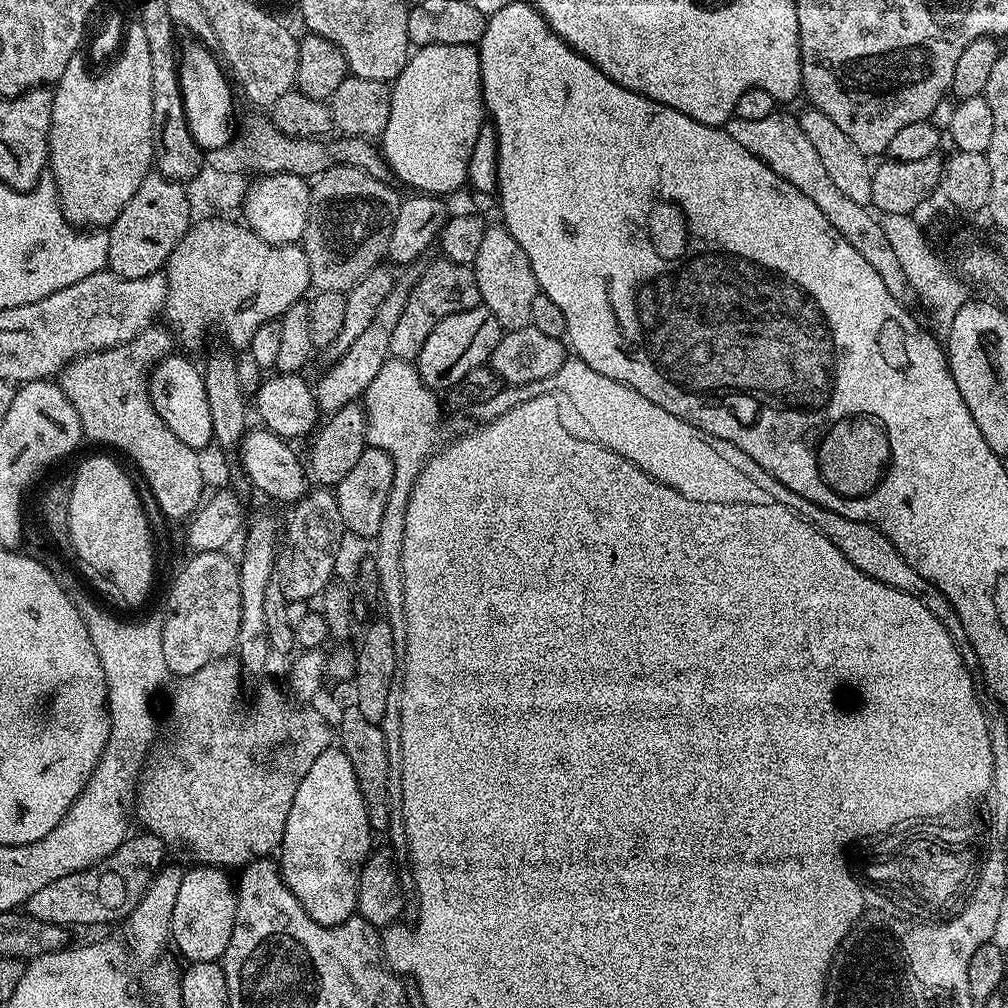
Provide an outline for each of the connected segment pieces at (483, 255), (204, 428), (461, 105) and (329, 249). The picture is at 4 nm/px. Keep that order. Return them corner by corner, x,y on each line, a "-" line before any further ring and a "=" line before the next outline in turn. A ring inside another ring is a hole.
497,226
497,228
485,227
482,246
478,250
478,258
474,267
483,307
489,308
495,314
501,329
503,331
512,331
529,327
531,325
530,310
534,306
534,298
538,294
538,285
534,278
530,258
526,258
526,250
522,250
522,246
518,246
514,234
510,234
507,228
503,226
=
173,354
161,360
155,368
151,369
148,378
148,397
158,410
158,418
186,442
186,446
203,450
209,443
213,443
212,423
210,422
210,402
206,402
206,386
204,374
199,367
196,368
184,356
=
428,45
417,47
408,57
405,68
400,75
391,81
390,91
392,101
390,102
390,122
386,122
386,130
382,137
382,151
384,161
388,163
391,175
397,176
404,184
409,184
409,189
415,190
420,194
431,194
441,198
447,197
447,192
456,192
460,187
467,185
468,167
472,155
480,144
480,128
486,123
486,109
484,107
484,97
480,90
480,50
473,45
=
333,166
315,177
310,184
310,210
302,247
306,262
310,262
312,288
316,292
342,292
347,294
370,270
374,270
388,256
390,234
398,218
401,197
391,188
391,183
374,178
360,168

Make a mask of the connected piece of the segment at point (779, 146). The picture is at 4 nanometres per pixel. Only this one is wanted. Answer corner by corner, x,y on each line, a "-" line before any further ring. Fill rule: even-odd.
777,110
770,114
770,118
733,118
728,121
726,130
730,138
734,138
734,142
746,146
750,154
754,154
766,166
770,166
774,174
786,178
786,182
802,190
802,194
806,194
806,198
810,198
810,202
814,202
814,206
818,206
818,210
826,214
834,230
838,230
838,234
842,234
842,238
846,238
846,242
850,242
850,246
854,246
854,250
858,250
858,254
862,254
862,258
866,258
866,262
870,262
870,266
878,270
878,278
882,278
886,290
894,294
899,304
908,306
917,299
915,290
907,280
906,273
902,270
902,265
898,262
898,257
894,254
879,219
865,205
846,198
846,194
842,194
842,190
834,186
834,181
822,167
810,138
802,134
802,126
795,115
787,116
784,110

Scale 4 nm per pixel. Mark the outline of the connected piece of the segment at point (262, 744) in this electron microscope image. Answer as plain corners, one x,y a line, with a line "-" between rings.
229,654
223,656
221,660
210,662
210,666
202,666
202,670
189,676
179,677
175,681
176,685
172,688
172,756
158,761
153,766
152,773
148,777
145,775
139,781
134,792
134,816
135,819
136,816
140,819
139,827
143,831
152,832
159,840
163,840
165,845
181,844
182,847
189,848
200,859
197,861
208,866
219,866
225,870
243,869
244,865
250,861
271,857
279,849
281,842
284,841
286,818
290,818
290,806
294,806
294,794
298,794
298,786
302,782
302,778
306,778
306,770
310,770
310,766
314,766
314,758
318,758
318,754
322,754
322,750
333,747
334,744
333,725
331,728
327,718
318,709
312,708
316,706
291,708
284,701
285,693
283,691
280,693
276,688
266,689
260,704
254,705
253,708
247,708
243,698
240,697
240,676
242,677
242,669
239,659
235,655

